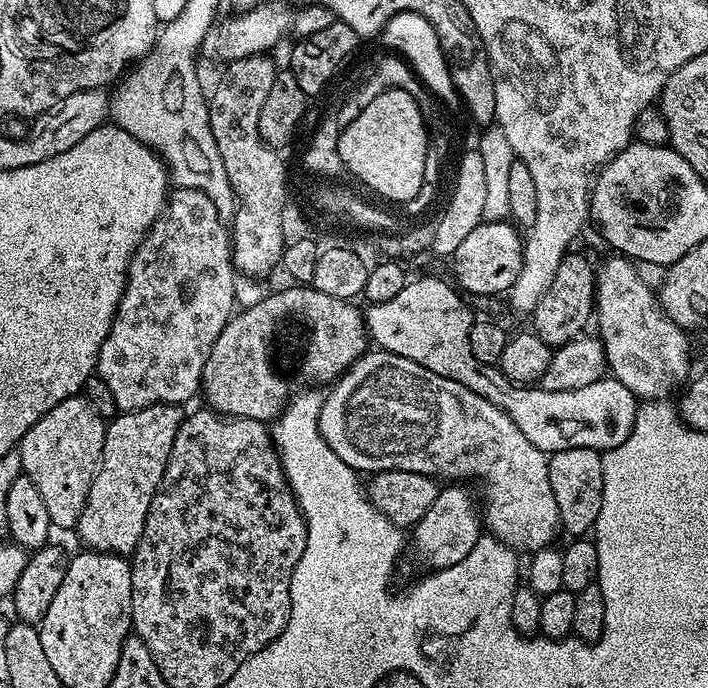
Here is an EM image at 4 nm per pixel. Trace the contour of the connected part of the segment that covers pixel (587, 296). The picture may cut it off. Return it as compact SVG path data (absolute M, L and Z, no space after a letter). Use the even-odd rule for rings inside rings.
M569 254L565 256L562 266L558 266L558 274L554 274L554 282L550 282L550 290L546 290L546 294L542 294L542 302L538 302L538 306L530 314L531 331L547 344L553 346L569 344L587 329L584 327L593 319L595 302L594 264L591 264L584 256Z

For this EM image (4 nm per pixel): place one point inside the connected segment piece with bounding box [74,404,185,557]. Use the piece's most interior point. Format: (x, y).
(137, 444)

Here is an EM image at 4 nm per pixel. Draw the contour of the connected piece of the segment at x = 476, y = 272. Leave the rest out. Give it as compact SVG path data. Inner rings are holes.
M490 220L470 230L469 236L460 243L456 253L450 257L450 264L452 264L453 274L456 275L455 283L465 293L473 292L476 296L496 296L499 292L500 295L507 293L514 278L518 278L522 270L523 257L524 240L517 225L508 220Z

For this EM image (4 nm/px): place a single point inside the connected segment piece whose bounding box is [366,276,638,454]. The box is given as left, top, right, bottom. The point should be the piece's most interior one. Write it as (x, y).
(428, 322)

